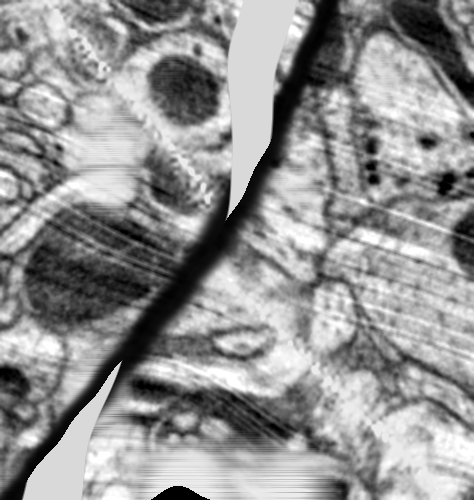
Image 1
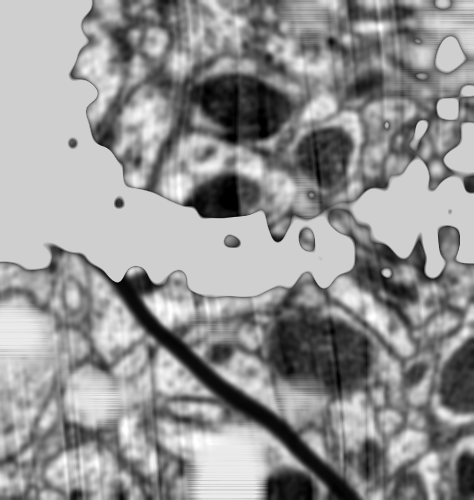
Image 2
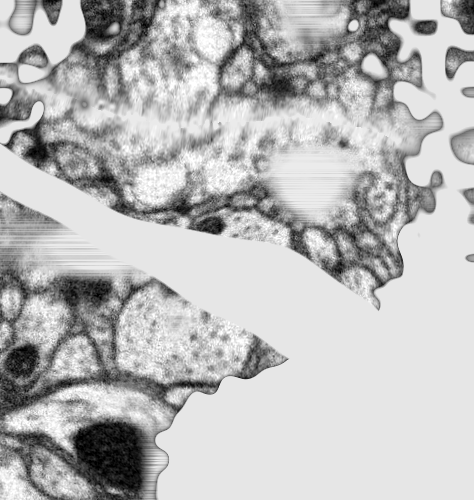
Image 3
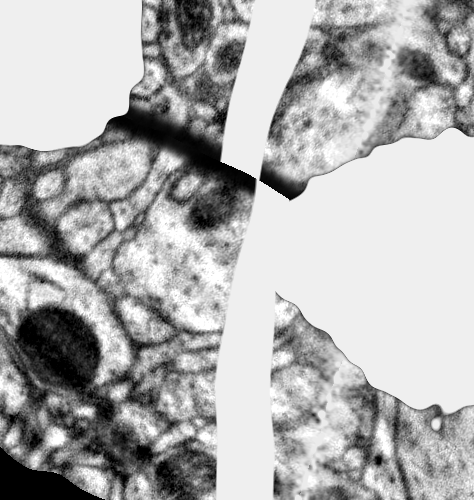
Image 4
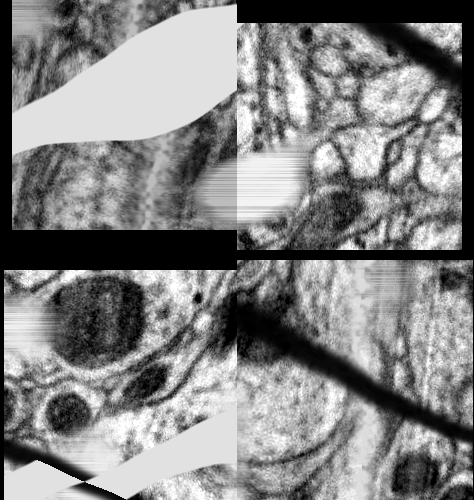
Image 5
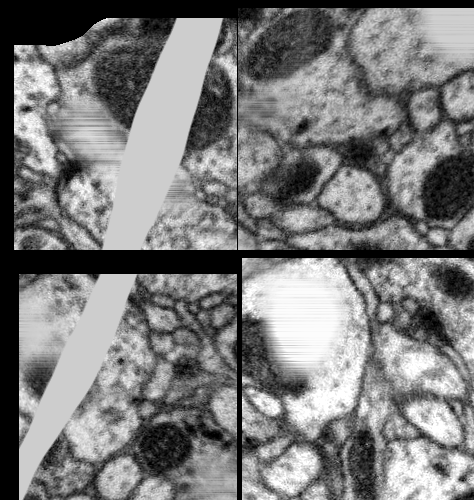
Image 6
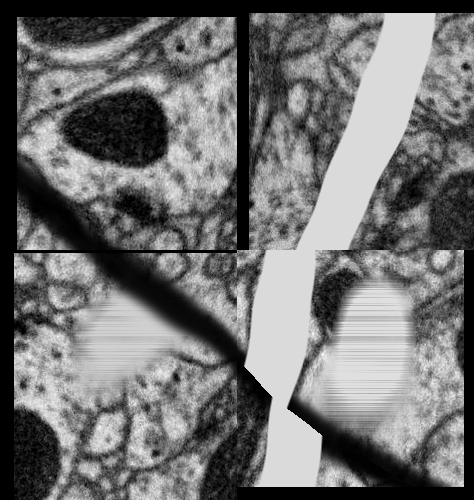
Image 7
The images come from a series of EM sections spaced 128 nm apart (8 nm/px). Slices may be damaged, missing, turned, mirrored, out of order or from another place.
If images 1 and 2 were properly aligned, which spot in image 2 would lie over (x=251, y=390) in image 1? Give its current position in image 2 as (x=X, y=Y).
(x=167, y=451)

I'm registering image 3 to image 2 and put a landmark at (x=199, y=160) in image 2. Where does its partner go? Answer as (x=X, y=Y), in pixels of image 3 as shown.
(x=199, y=6)

